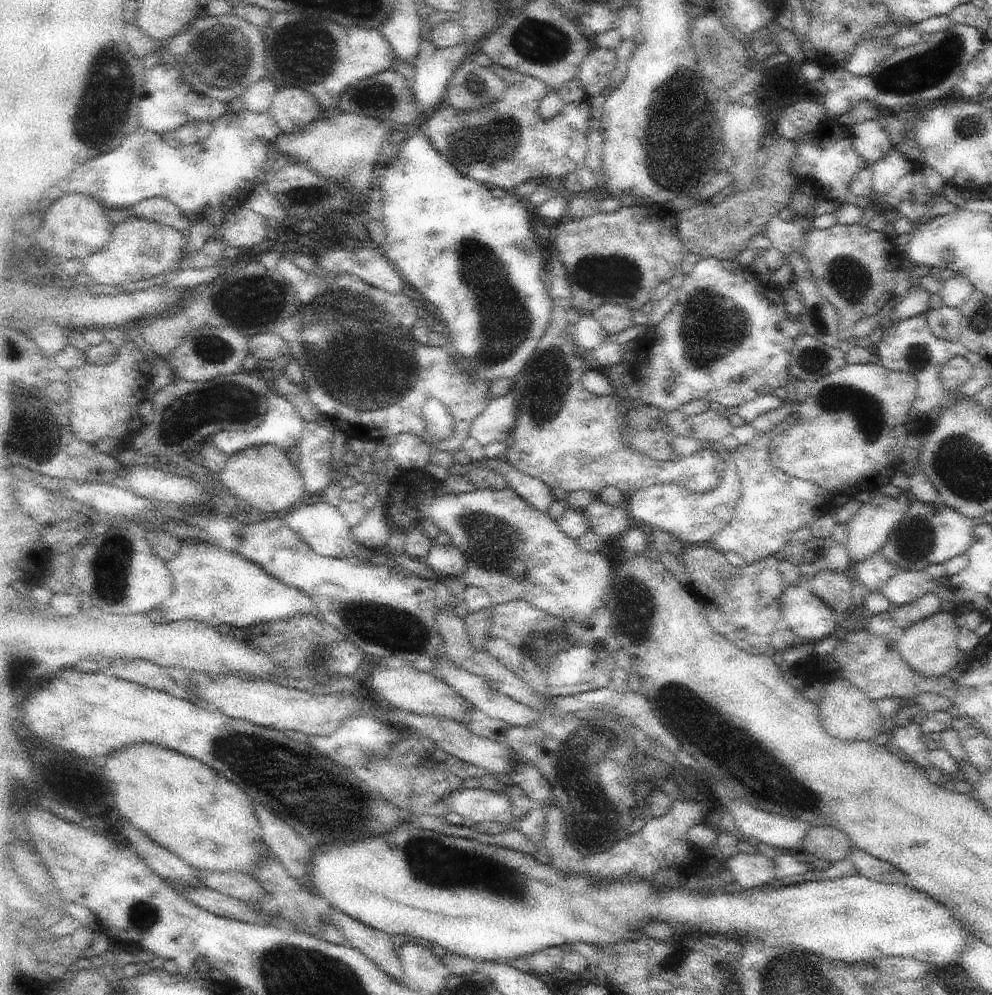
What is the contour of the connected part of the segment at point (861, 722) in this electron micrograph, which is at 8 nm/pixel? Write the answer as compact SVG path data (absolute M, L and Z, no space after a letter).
M842 677L827 683L824 697L818 705L823 725L834 738L847 741L873 741L885 730L885 722L875 702L849 680Z

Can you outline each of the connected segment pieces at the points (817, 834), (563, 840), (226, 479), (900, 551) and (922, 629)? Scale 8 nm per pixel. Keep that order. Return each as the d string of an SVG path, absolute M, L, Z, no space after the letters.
M816 825L811 828L805 843L803 844L804 851L811 852L817 858L829 860L832 864L836 861L842 862L842 860L848 859L852 847L853 844L851 843L851 840L844 832L832 827L821 827Z
M554 803L545 810L547 831L542 845L547 848L552 857L551 865L565 873L584 872L585 858L572 846L566 836L561 807Z
M263 444L251 446L239 453L228 457L222 474L224 486L234 492L238 498L252 504L256 510L262 510L264 516L290 509L299 500L305 490L305 482L300 469L288 456L288 453L279 446Z
M912 499L881 553L895 566L895 571L924 571L934 563L944 564L967 553L973 543L976 525L975 519L948 508L942 502L925 503Z
M944 610L938 611L935 615L909 626L895 643L902 658L917 673L922 673L926 677L949 676L950 670L959 663L958 652L960 649L957 642L959 628L956 625L956 617Z

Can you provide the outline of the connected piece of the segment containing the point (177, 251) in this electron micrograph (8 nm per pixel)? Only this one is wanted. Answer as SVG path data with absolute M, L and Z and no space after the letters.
M129 218L126 222L114 225L112 232L113 239L104 248L80 259L85 272L94 278L95 283L122 287L130 282L150 280L158 274L166 277L166 272L169 274L184 257L182 254L186 247L187 235L171 226L142 218Z

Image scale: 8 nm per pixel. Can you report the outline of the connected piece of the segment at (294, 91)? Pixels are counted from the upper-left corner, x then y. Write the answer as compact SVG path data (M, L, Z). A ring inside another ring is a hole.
M290 84L277 90L269 111L282 133L300 132L326 115L312 94Z

